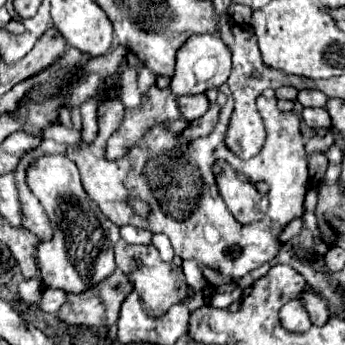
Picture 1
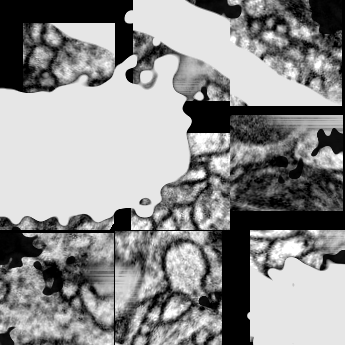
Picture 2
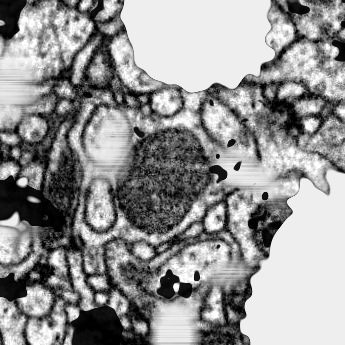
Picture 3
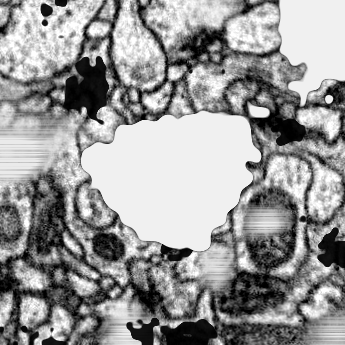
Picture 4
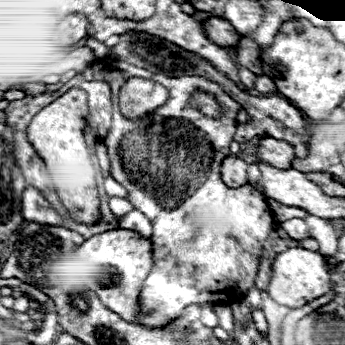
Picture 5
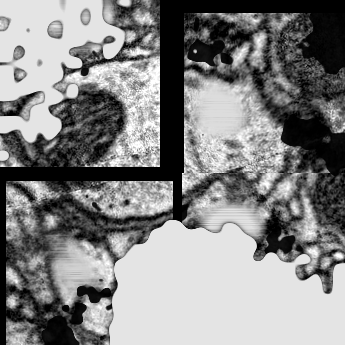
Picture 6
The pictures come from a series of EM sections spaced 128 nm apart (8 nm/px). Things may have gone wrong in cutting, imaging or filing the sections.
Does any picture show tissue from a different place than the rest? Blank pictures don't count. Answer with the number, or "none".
6

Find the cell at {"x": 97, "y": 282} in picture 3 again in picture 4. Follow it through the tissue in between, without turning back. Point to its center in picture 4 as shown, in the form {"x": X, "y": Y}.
{"x": 46, "y": 248}

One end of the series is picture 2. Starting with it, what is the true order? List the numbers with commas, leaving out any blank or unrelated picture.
2, 1, 4, 3, 5

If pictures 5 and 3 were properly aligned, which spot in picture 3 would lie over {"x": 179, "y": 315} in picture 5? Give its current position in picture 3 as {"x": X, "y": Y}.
{"x": 315, "y": 156}

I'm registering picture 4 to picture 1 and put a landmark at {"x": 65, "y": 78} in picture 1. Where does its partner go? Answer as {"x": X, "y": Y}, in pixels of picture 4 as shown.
{"x": 278, "y": 80}

